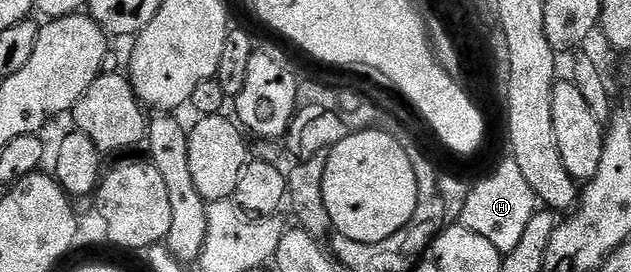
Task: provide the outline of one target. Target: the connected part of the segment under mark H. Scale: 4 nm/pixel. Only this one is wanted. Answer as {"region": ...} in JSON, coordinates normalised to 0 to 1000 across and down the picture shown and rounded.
{"region":[[[800,588],[772,654],[751,669],[742,706],[740,746],[729,805],[729,827],[742,838],[742,853],[754,853],[754,868],[767,868],[780,912],[786,912],[799,941],[824,897],[830,871],[830,838],[837,838],[837,809],[849,783],[849,732],[843,691],[837,691],[837,662],[824,636],[824,614],[813,588]]]}

